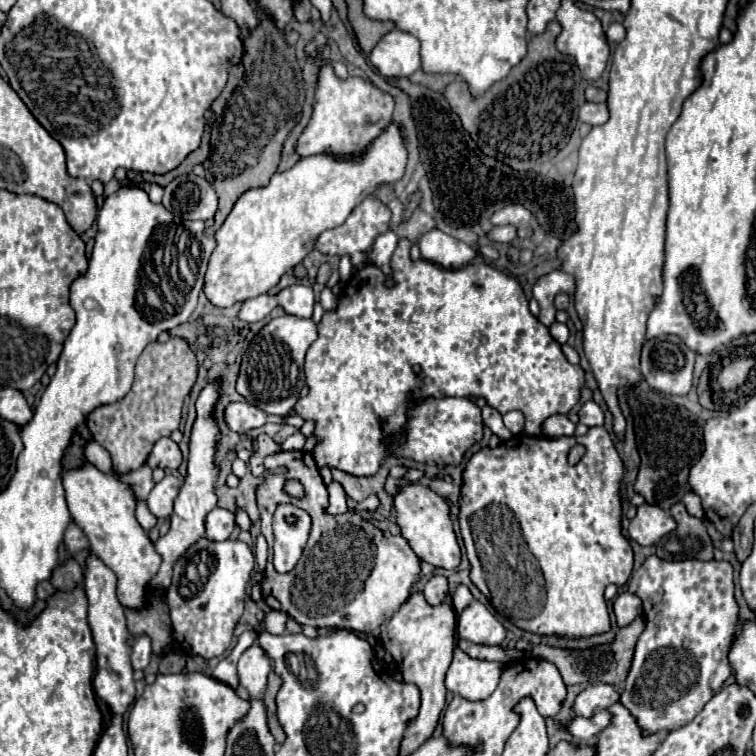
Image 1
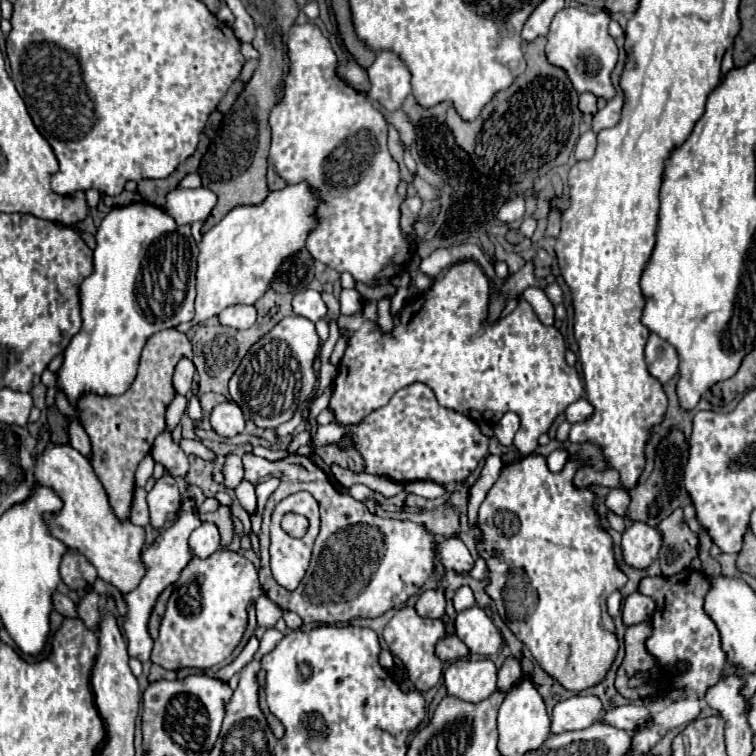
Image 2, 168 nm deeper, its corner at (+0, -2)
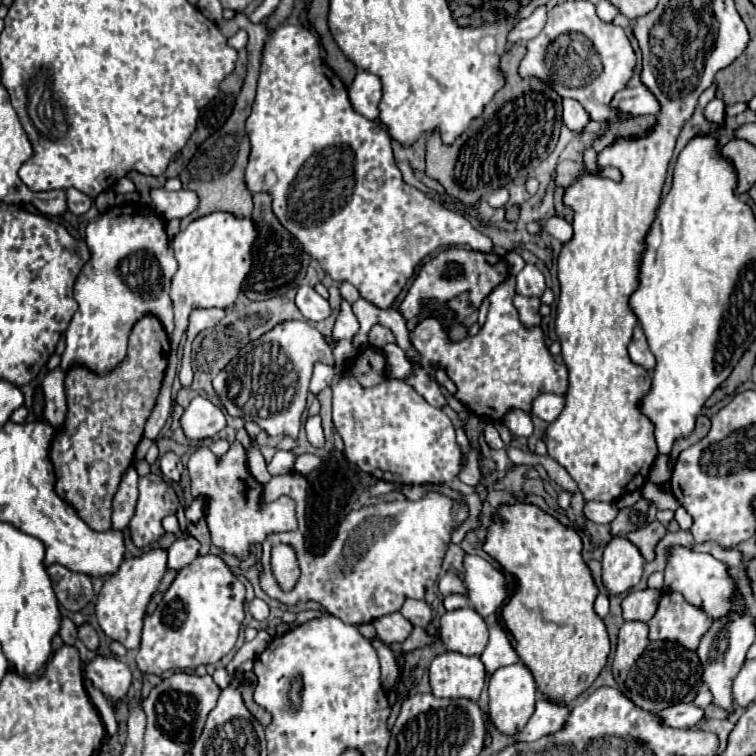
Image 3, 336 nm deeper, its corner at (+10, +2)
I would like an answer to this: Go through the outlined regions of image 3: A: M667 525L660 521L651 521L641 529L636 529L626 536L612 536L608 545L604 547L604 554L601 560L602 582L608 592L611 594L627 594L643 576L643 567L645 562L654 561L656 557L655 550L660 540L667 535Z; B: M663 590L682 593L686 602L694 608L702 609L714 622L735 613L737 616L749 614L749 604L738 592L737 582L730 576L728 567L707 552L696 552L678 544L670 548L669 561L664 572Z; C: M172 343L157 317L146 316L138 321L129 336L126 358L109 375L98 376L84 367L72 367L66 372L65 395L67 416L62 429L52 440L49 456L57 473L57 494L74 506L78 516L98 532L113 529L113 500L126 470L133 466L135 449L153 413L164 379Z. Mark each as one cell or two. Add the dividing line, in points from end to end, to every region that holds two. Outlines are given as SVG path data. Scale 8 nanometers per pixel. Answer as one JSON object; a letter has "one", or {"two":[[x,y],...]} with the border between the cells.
{"A":{"two":[[625,536],[637,546],[645,561]]},"B":"one","C":"one"}

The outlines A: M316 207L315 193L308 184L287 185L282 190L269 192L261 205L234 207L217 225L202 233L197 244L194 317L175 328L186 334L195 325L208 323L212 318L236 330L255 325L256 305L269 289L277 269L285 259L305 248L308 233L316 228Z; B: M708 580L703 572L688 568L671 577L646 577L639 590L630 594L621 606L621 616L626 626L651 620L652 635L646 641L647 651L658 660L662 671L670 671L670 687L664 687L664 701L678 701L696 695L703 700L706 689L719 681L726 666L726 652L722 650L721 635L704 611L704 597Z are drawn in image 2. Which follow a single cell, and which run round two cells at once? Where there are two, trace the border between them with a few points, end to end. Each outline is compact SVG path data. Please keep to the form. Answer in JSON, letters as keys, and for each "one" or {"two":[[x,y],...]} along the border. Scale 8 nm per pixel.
{"A":{"two":[[255,306],[243,303],[232,304],[224,308],[216,318]]},"B":{"two":[[638,591],[646,594],[655,602],[651,619]]}}

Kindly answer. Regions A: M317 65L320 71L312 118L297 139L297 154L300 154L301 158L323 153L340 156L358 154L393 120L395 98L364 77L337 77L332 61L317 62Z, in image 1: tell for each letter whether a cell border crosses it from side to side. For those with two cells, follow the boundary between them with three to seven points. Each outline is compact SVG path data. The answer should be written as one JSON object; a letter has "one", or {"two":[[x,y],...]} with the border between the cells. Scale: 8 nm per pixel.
{"A":"one"}

